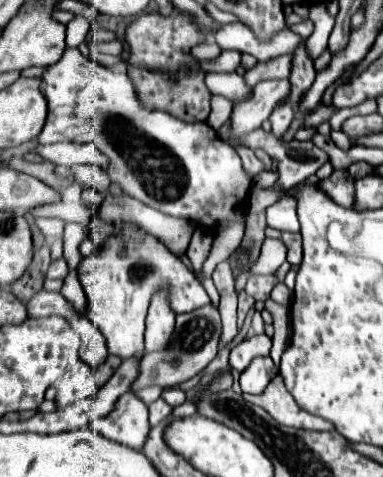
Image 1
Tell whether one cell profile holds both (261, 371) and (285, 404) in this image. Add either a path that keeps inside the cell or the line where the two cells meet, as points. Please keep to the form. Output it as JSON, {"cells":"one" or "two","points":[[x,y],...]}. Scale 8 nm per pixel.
{"cells":"two","points":[[242,394],[253,394],[259,396],[261,393],[265,392],[265,389],[271,384],[271,381],[274,381],[274,378],[278,374]]}

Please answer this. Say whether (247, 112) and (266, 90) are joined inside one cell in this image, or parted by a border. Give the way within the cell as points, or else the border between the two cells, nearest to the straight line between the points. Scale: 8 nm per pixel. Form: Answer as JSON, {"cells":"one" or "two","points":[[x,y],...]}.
{"cells":"one","points":[[260,104]]}

